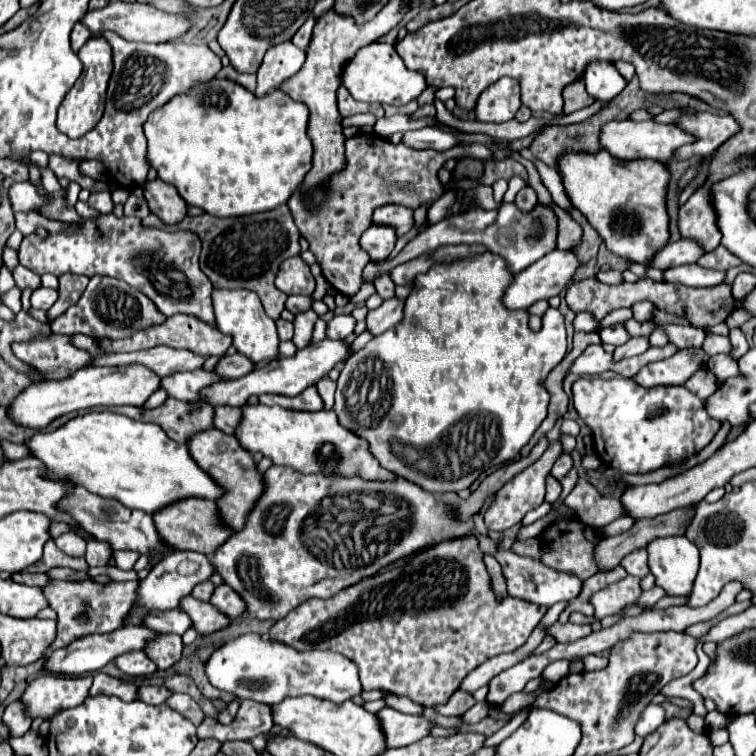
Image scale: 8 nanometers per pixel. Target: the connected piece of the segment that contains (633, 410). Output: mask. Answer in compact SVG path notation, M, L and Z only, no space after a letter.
M580 378L572 394L576 412L592 428L602 464L626 474L646 474L696 456L720 430L720 422L708 416L704 400L684 386L642 388L632 378Z

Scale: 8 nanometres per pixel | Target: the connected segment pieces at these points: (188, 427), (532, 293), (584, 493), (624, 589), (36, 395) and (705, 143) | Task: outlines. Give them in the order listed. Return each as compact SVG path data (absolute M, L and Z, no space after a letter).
M172 396L158 408L142 408L142 420L158 424L178 444L200 430L212 428L212 414L212 406L206 402L180 402Z
M554 250L550 252L546 258L540 258L538 262L534 262L530 268L526 268L524 272L520 274L514 274L514 280L512 284L506 288L504 292L504 298L502 298L502 304L508 308L508 310L528 310L534 302L538 300L548 300L552 296L558 296L566 286L568 282L572 280L576 268L580 266L580 260L574 252L560 252L560 250Z
M580 478L574 490L566 496L564 504L576 512L577 517L594 528L602 528L612 520L624 516L618 498L602 496L586 478Z
M626 576L624 580L610 584L590 596L590 604L594 606L594 614L598 620L606 616L614 616L626 610L640 596L640 580L634 576Z
M142 364L82 368L70 380L62 380L62 382L42 380L42 382L36 382L34 386L26 388L26 392L20 392L20 396L16 396L10 404L10 418L16 424L28 426L28 428L44 428L62 414L76 412L76 410L88 410L94 406L128 404L128 406L140 408L146 404L146 400L156 390L160 390L160 380L162 378L156 372L152 372L150 368L146 368Z
M698 112L696 116L682 116L678 126L682 130L694 134L698 140L694 144L682 146L674 160L690 160L710 156L720 148L730 136L740 132L740 124L732 116L716 116L708 112Z

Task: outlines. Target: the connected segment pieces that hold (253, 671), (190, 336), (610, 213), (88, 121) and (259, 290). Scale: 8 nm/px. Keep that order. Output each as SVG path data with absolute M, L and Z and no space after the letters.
M242 634L216 648L206 662L206 676L214 688L232 694L240 702L250 698L262 704L280 704L288 696L310 694L340 704L362 692L358 668L346 656L322 650L300 652L260 634Z
M174 314L174 316L166 318L162 324L142 328L140 332L136 332L134 336L130 336L126 340L108 340L108 338L94 338L94 340L98 342L102 352L132 352L132 350L166 344L172 348L190 348L192 352L206 352L208 356L220 356L220 354L226 354L226 350L232 346L232 336L222 334L218 328L202 322L196 316L188 316L188 314Z
M598 150L594 154L590 152L564 152L556 160L558 174L562 178L564 190L572 202L574 208L578 208L592 228L600 234L606 248L622 258L634 260L638 264L646 264L658 248L664 248L668 242L668 216L666 216L666 182L670 180L670 172L662 162L656 160L620 160L612 156L610 152Z
M93 36L80 48L78 52L80 62L84 64L82 76L72 86L72 90L64 96L60 108L58 108L58 122L56 128L66 134L68 138L80 138L86 132L90 132L104 114L104 98L106 98L106 86L112 74L112 48L103 36Z
M282 204L282 208L274 208L274 212L254 214L254 216L238 216L238 218L216 218L210 214L200 216L184 216L172 228L190 228L202 240L202 256L200 268L212 280L216 288L246 288L260 296L266 314L272 320L278 320L286 294L278 292L274 286L274 276L280 264L300 254L300 232L292 220L290 208Z

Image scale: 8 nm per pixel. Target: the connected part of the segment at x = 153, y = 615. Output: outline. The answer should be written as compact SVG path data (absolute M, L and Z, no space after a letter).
M180 608L176 610L170 610L170 612L162 612L162 610L150 610L144 614L142 618L142 624L148 626L148 628L154 628L162 634L184 634L190 626L192 626L192 620L190 616L186 616L186 612L182 612Z

